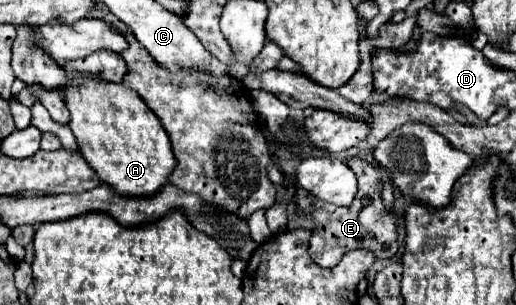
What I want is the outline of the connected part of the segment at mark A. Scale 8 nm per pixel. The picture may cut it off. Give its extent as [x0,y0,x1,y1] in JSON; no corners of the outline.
[64,77,176,197]

